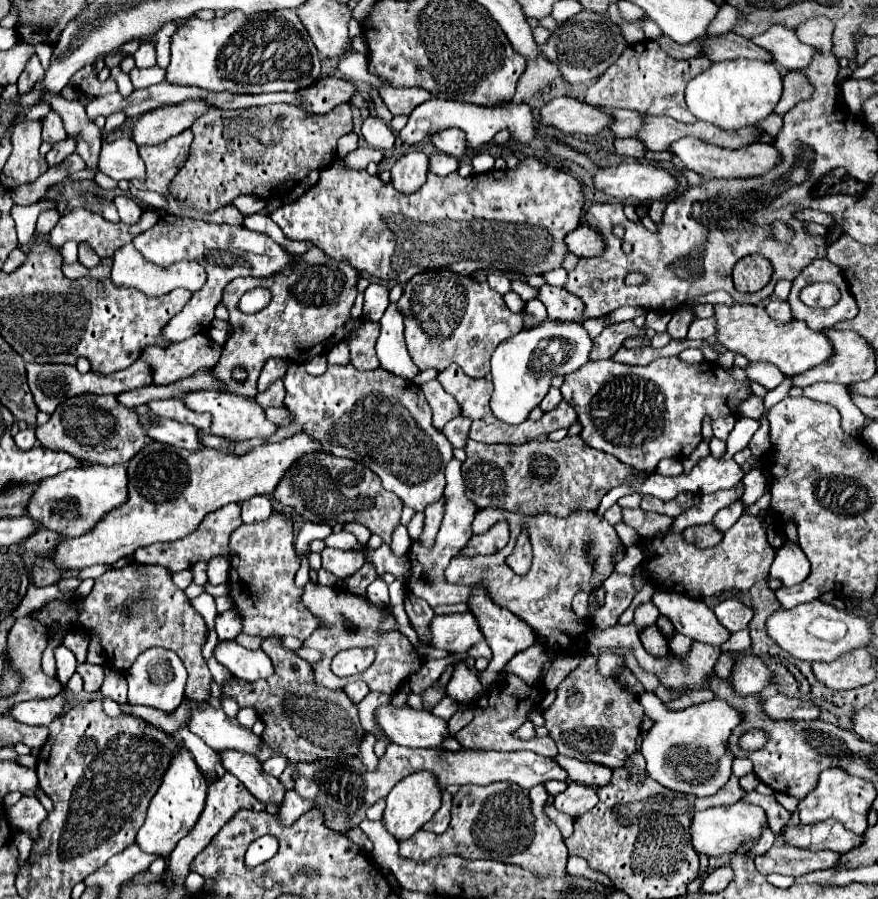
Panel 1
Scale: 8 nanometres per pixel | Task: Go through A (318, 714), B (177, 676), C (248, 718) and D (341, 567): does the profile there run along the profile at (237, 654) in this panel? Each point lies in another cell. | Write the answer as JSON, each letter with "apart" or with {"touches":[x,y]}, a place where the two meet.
{"A":{"touches":[259,678]},"B":"apart","C":"apart","D":"apart"}

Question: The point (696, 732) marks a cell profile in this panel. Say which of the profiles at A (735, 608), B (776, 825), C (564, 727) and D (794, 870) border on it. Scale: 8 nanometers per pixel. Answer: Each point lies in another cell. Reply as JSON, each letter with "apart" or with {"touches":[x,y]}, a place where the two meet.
{"A":"apart","B":"apart","C":{"touches":[641,704]},"D":"apart"}

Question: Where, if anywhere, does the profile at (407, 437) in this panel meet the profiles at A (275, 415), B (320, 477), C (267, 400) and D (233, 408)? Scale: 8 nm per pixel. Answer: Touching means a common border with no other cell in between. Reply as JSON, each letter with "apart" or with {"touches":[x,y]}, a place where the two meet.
{"A":{"touches":[289,416]},"B":{"touches":[371,470]},"C":{"touches":[283,391]},"D":{"touches":[242,439]}}

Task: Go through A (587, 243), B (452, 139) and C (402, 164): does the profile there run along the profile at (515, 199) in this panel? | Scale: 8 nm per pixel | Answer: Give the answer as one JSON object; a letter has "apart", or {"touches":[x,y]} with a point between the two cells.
{"A":{"touches":[567,234]},"B":"apart","C":{"touches":[412,192]}}

